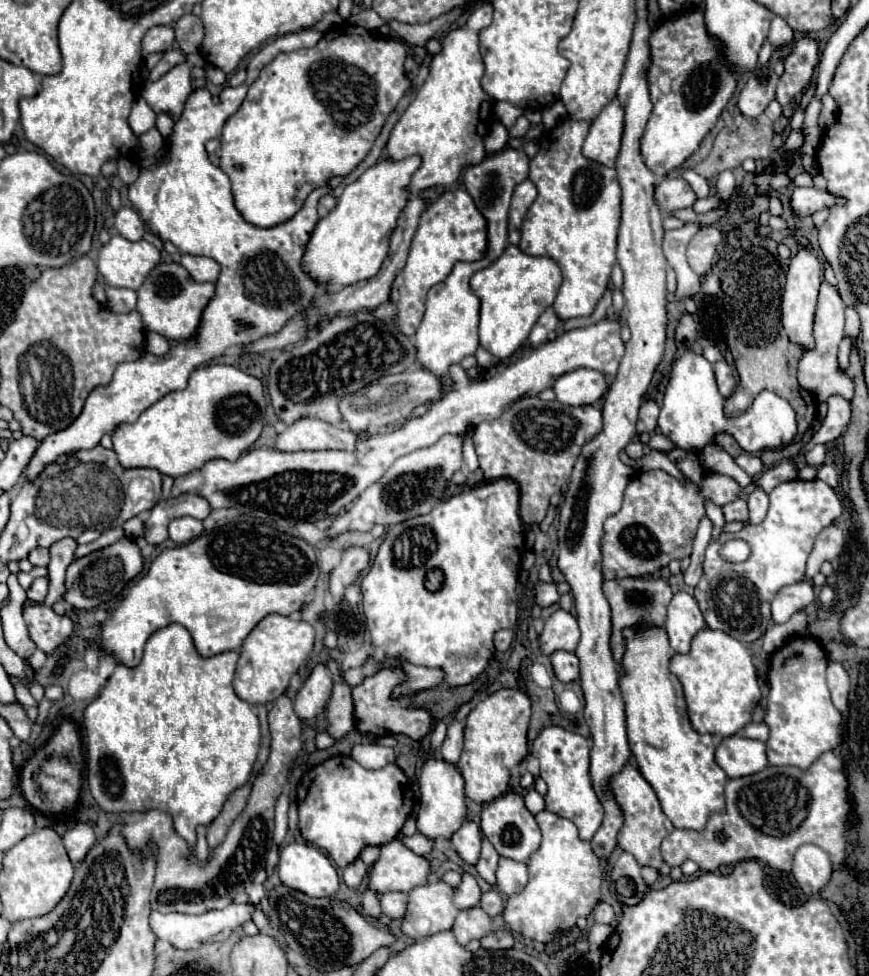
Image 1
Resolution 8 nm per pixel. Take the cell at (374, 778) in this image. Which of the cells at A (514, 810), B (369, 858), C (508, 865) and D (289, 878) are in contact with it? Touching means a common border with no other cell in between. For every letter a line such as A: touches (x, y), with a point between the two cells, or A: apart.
A: apart
B: touches (368, 845)
C: apart
D: touches (323, 852)

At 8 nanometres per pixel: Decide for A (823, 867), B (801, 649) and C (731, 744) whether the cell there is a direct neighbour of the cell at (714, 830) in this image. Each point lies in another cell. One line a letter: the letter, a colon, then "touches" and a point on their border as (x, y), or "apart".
A: touches (818, 847)
B: touches (799, 767)
C: touches (748, 774)

